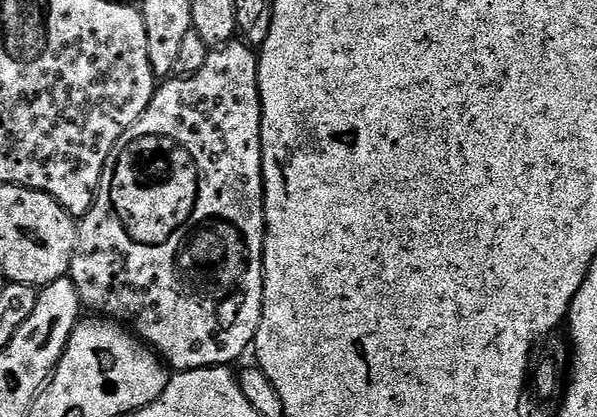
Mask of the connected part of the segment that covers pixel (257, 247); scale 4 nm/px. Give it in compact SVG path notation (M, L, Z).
M232 41L223 44L218 49L211 49L206 52L207 60L196 69L192 75L187 75L184 79L168 78L166 81L160 82L155 88L155 95L151 99L150 105L145 109L145 113L138 121L136 121L129 130L123 135L127 141L136 149L143 141L163 141L161 145L169 145L163 147L167 149L167 153L173 153L177 157L177 153L185 153L187 159L191 161L189 165L193 165L193 177L199 179L199 189L205 189L211 185L203 183L205 177L209 181L209 177L213 177L213 209L211 209L211 197L205 197L209 201L201 201L195 209L193 221L191 223L199 223L201 219L243 219L249 221L249 229L183 229L183 225L173 227L161 241L143 241L143 239L135 239L127 235L125 225L117 219L117 211L113 211L113 207L109 205L109 199L113 201L113 197L109 197L109 193L113 193L113 183L107 183L104 179L99 186L99 194L95 197L95 206L91 211L82 216L81 222L78 224L79 240L77 241L77 249L75 256L71 262L71 270L69 277L73 281L73 285L79 294L80 304L84 308L87 307L99 317L106 317L108 320L114 321L128 329L130 329L142 342L148 347L154 349L159 358L163 360L168 368L174 369L176 372L192 371L193 369L201 369L202 367L226 367L235 365L235 362L242 357L243 354L252 350L255 334L261 325L261 317L263 316L263 233L265 224L263 222L263 154L261 153L261 101L259 100L259 65L260 56L255 55L255 51L251 47L246 47L240 41Z

